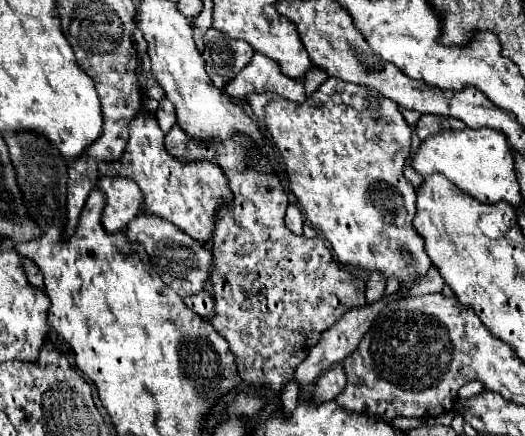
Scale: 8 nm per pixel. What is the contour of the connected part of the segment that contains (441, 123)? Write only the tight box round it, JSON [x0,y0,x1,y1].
[417,115,465,141]

